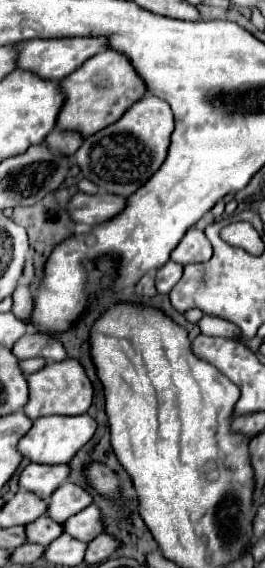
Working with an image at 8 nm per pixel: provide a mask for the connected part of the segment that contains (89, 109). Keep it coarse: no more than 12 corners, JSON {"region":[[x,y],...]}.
{"region":[[105,49],[57,81],[55,129],[89,137],[147,93]]}

